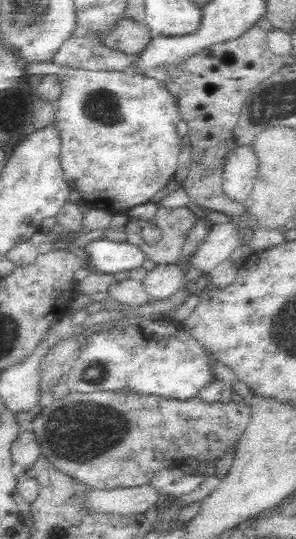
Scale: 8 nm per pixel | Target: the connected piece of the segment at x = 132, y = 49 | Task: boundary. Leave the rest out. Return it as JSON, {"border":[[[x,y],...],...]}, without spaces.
{"border":[[[123,18],[120,24],[102,39],[102,43],[137,58],[147,49],[153,36],[155,34],[145,22]]]}

